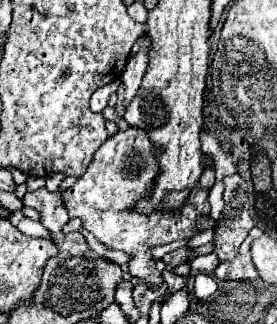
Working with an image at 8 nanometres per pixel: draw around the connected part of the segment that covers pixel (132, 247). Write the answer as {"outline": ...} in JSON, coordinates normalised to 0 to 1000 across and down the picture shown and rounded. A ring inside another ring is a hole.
{"outline":[[[451,395],[444,407],[422,407],[422,414],[386,426],[386,438],[350,463],[314,531],[249,586],[227,593],[227,623],[235,623],[249,667],[292,673],[300,704],[321,710],[365,753],[401,759],[415,772],[444,772],[451,784],[466,784],[473,790],[466,846],[502,858],[502,870],[523,877],[523,883],[588,883],[588,870],[596,870],[581,840],[560,827],[545,765],[588,759],[588,753],[610,753],[610,747],[632,747],[632,741],[682,741],[682,735],[711,728],[718,722],[711,685],[733,667],[755,667],[755,648],[762,648],[755,623],[747,623],[755,580],[733,580],[726,568],[711,568],[690,586],[690,605],[668,617],[668,630],[639,654],[545,654],[545,667],[473,654],[487,642],[487,630],[502,617],[516,617],[516,605],[545,605],[545,568],[560,562],[567,537],[574,537],[574,506],[560,494],[560,451],[545,444],[531,407],[516,407],[509,395]]]}

